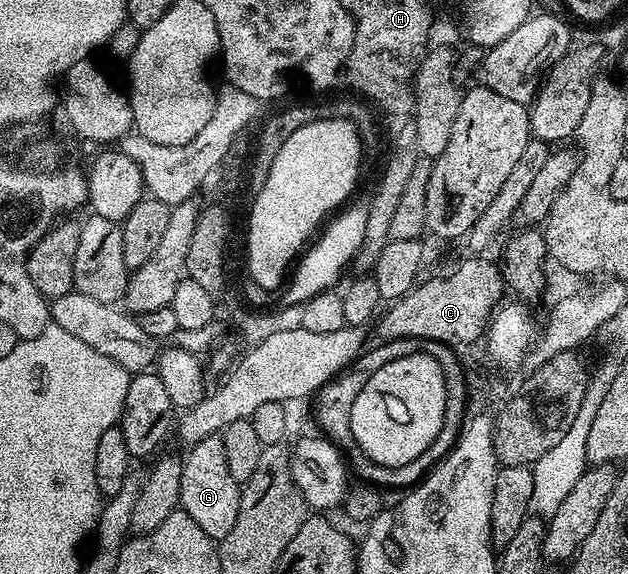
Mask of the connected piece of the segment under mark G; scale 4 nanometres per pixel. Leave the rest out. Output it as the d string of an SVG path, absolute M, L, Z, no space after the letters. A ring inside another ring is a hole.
M221 436L200 439L200 443L189 446L185 452L182 457L178 504L203 529L204 535L215 539L226 537L236 523L242 490L240 483L232 479L232 471L228 471L228 458L224 456Z

